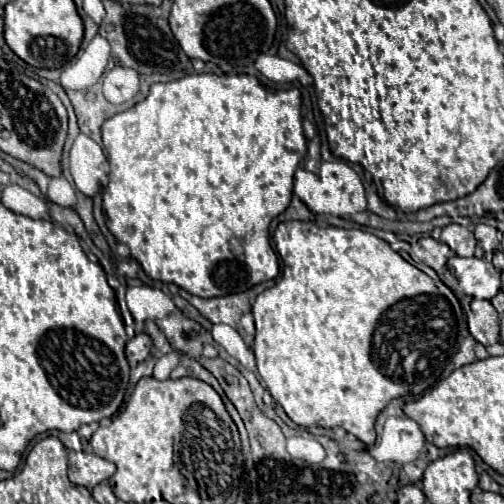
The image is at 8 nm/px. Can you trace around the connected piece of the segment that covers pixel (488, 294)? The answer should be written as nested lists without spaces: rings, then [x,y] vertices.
[[[454,256],[448,260],[448,272],[454,274],[460,290],[472,298],[492,300],[500,292],[500,274],[492,262],[480,258]]]

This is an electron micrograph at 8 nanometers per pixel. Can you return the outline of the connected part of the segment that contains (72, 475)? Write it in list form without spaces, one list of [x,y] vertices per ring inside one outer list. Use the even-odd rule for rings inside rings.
[[[76,452],[68,470],[68,478],[78,484],[84,486],[88,490],[92,490],[96,484],[108,480],[114,474],[116,466],[96,454],[88,454],[88,452]]]

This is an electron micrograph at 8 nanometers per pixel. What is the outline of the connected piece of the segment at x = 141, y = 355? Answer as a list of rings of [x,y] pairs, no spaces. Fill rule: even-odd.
[[[136,334],[126,344],[126,358],[128,358],[130,366],[144,362],[150,356],[150,350],[152,350],[152,338],[148,334]]]

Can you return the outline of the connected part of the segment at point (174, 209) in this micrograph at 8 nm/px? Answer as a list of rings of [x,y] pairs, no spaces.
[[[188,74],[180,80],[166,84],[152,84],[150,94],[144,102],[138,102],[130,110],[112,116],[102,124],[102,142],[108,152],[110,162],[110,182],[102,194],[102,208],[106,212],[108,230],[118,238],[118,242],[128,244],[132,258],[140,264],[140,268],[152,278],[166,284],[176,284],[182,290],[200,296],[228,296],[236,292],[244,292],[260,282],[268,282],[276,278],[280,267],[274,250],[270,248],[268,228],[274,216],[282,214],[292,198],[292,182],[294,172],[300,164],[300,158],[306,152],[306,138],[302,132],[302,116],[300,116],[300,90],[298,88],[280,88],[270,90],[258,78],[246,74]]]

